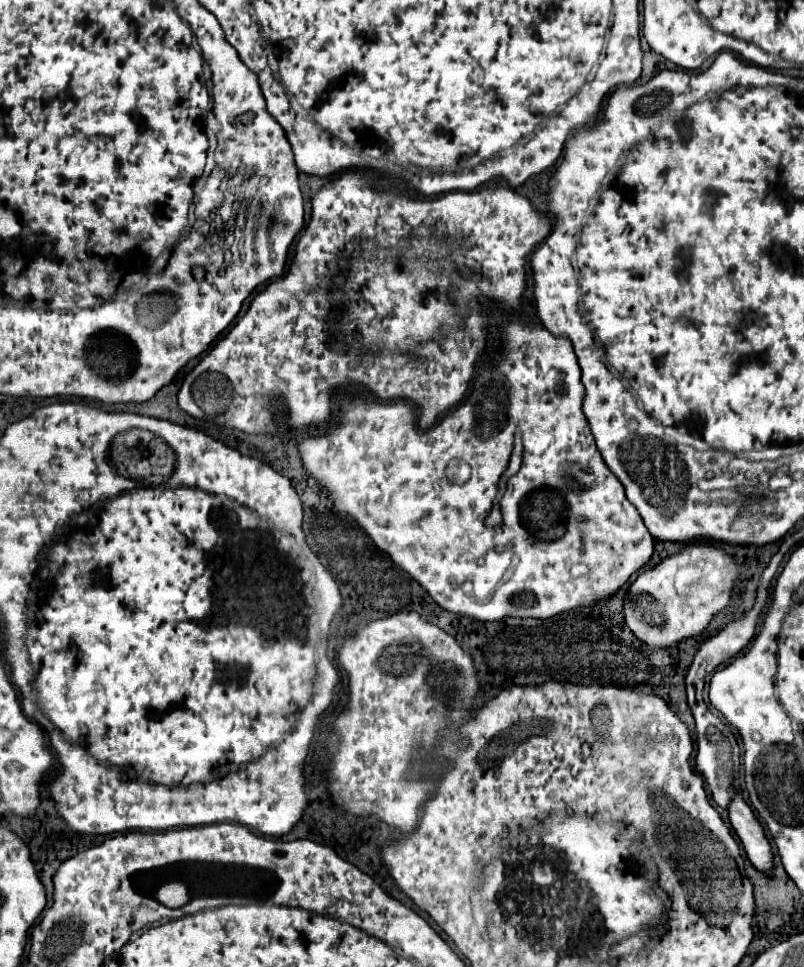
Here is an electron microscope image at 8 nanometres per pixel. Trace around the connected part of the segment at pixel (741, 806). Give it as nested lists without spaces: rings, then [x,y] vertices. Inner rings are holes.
[[[738,793],[730,801],[728,815],[730,815],[732,829],[740,837],[750,863],[758,871],[770,873],[772,871],[772,849],[770,849],[770,843],[768,843],[768,839],[766,839],[766,835],[762,831],[762,825],[754,817],[752,809],[742,799],[742,793]]]

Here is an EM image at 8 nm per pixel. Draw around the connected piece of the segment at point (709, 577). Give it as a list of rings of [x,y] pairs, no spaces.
[[[706,541],[690,543],[678,555],[640,573],[630,585],[630,601],[624,605],[626,625],[636,637],[654,647],[670,647],[684,637],[698,635],[706,629],[710,619],[728,605],[736,577],[736,563],[730,555]]]

